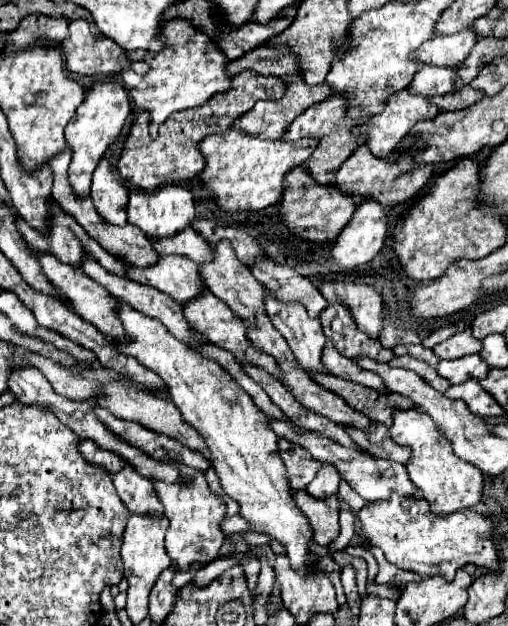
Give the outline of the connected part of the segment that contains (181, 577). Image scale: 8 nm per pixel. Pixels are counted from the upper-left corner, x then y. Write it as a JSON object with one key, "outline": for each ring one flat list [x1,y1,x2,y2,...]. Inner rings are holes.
{"outline":[[195,563,191,565,190,569,185,572,177,572,172,580,173,586,177,589,181,589,185,584,188,584,193,579,195,574,207,564]]}

